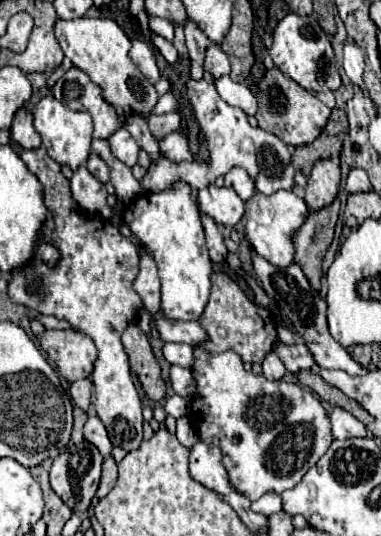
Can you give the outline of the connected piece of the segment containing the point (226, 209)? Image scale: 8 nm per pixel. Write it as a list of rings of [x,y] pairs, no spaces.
[[[214,183],[198,191],[198,207],[226,227],[234,227],[244,215],[244,201],[234,193],[234,189],[218,189]]]

